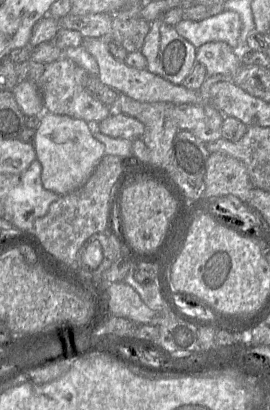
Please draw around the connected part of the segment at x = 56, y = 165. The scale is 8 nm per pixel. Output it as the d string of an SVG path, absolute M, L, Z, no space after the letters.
M48 111L41 114L32 144L42 166L43 187L58 195L66 195L81 187L105 155L104 145L93 137L88 122Z

